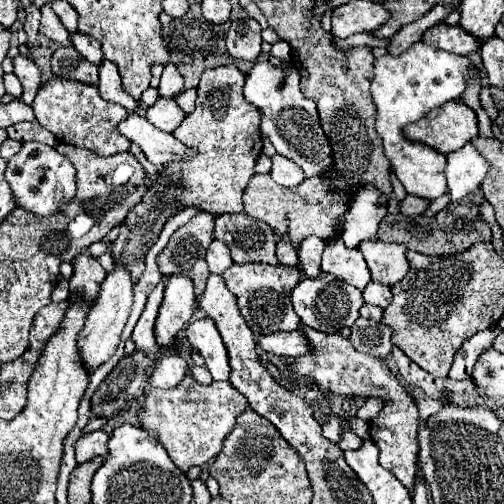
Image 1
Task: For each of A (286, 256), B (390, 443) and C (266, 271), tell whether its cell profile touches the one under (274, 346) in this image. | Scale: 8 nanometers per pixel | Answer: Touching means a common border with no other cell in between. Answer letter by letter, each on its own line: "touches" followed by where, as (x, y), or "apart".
A: apart
B: touches (308, 345)
C: touches (279, 331)

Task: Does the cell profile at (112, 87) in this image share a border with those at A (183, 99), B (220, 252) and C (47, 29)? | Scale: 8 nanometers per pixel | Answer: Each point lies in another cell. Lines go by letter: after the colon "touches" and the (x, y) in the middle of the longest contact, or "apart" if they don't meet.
A: apart
B: apart
C: apart

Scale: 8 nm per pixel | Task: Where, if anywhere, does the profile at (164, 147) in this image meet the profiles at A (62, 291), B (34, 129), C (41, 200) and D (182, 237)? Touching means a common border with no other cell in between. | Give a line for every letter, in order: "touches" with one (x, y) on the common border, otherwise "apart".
A: apart
B: apart
C: apart
D: apart

